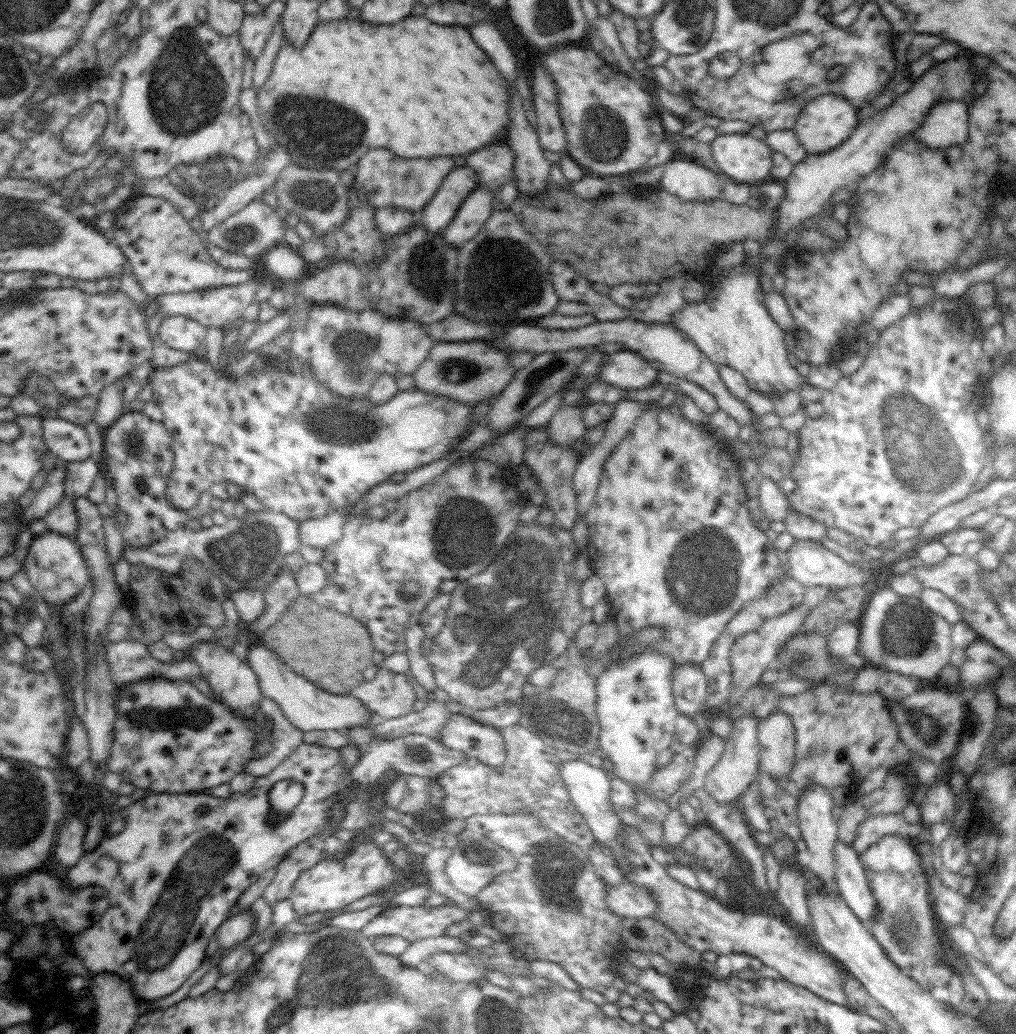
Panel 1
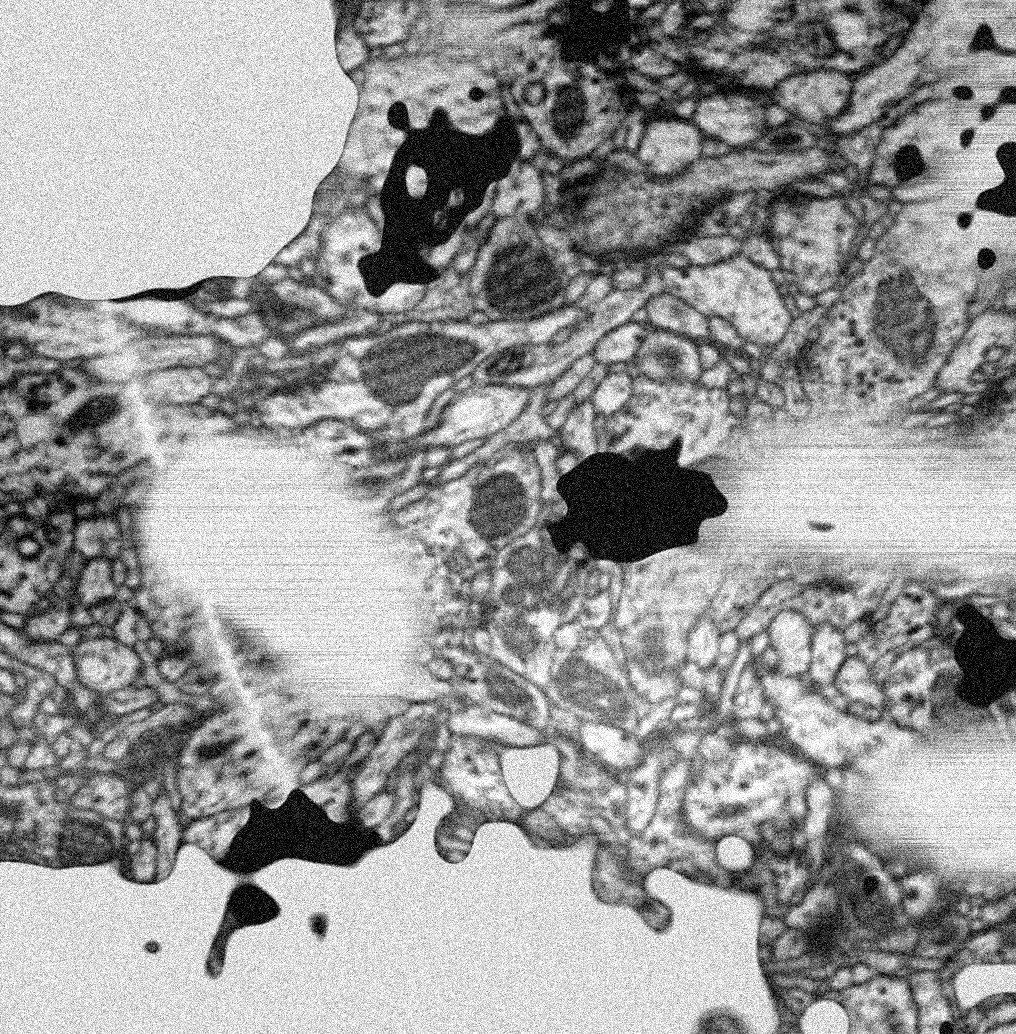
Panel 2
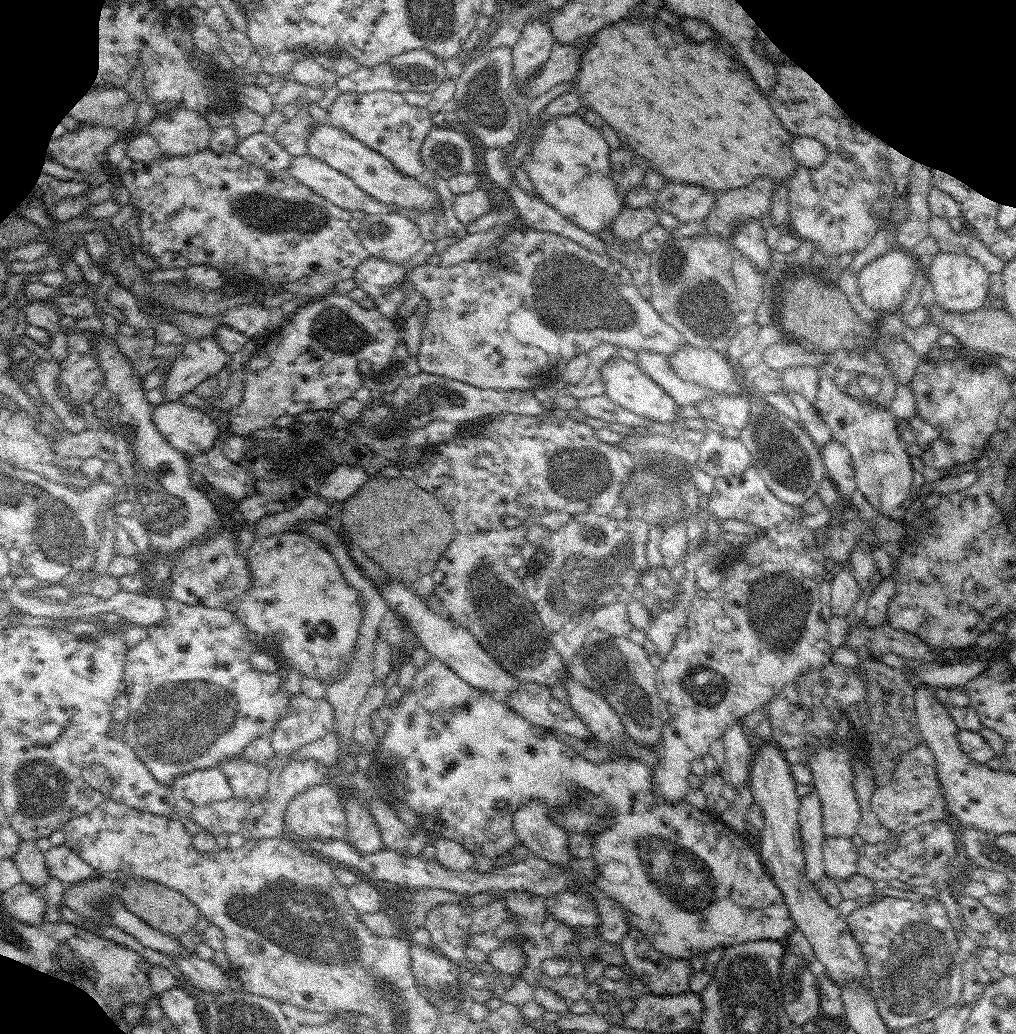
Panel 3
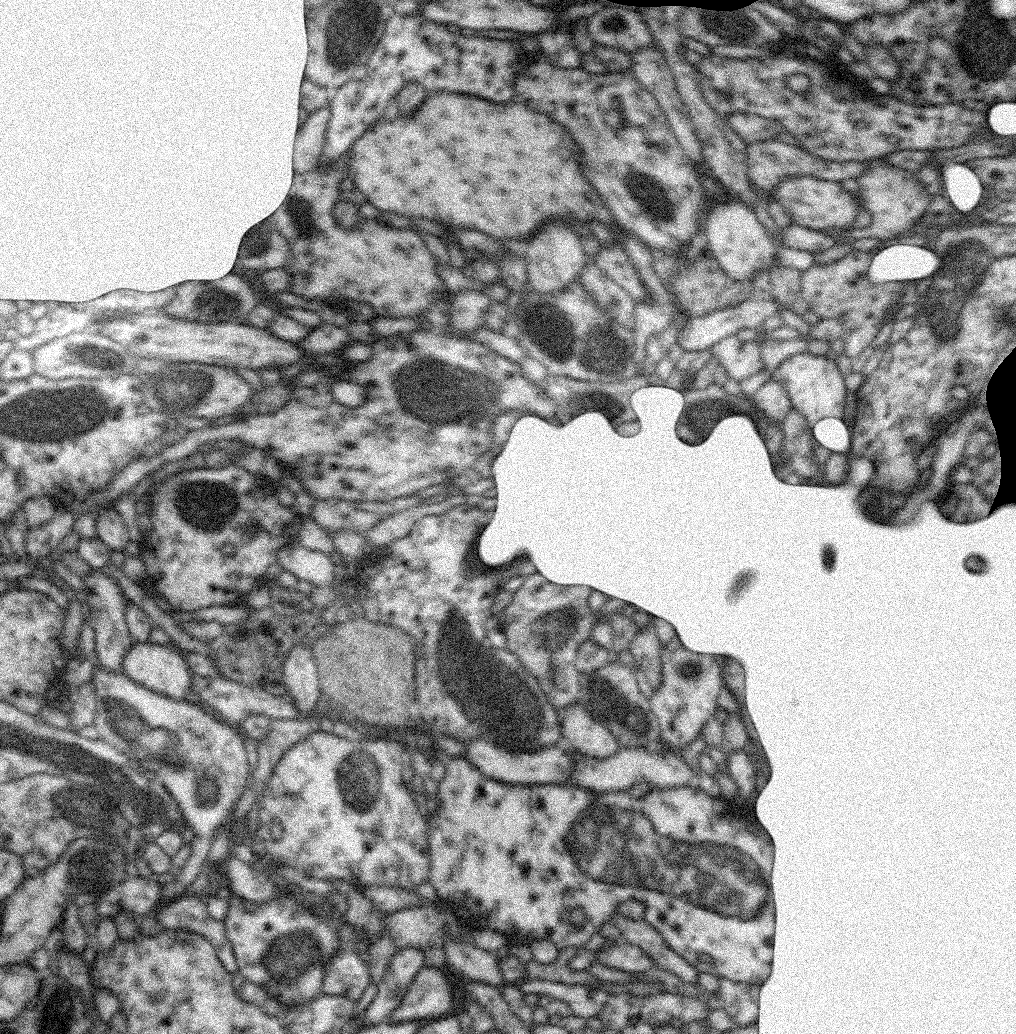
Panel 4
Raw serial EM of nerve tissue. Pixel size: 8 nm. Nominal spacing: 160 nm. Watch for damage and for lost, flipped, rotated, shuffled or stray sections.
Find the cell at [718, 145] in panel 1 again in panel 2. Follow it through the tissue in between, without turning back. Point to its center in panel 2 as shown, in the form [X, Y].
[733, 118]

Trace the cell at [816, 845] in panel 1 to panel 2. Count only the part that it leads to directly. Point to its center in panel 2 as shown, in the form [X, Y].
[829, 653]

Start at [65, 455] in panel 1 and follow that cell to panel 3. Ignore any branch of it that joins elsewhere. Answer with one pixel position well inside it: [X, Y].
[249, 319]

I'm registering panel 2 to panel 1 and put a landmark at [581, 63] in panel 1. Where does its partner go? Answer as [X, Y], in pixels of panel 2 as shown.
[538, 30]

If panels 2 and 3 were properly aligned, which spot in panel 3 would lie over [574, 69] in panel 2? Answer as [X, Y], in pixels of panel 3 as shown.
[859, 151]

